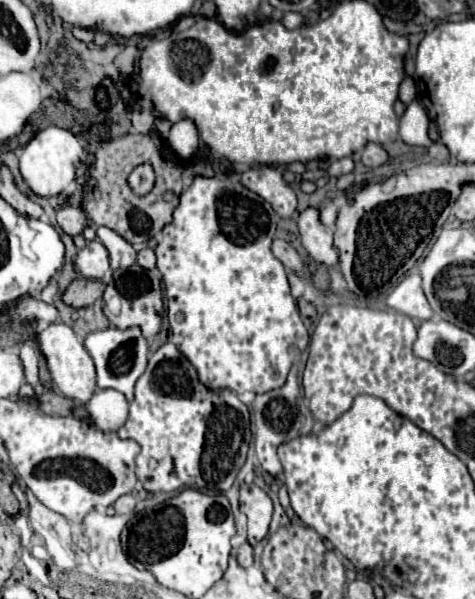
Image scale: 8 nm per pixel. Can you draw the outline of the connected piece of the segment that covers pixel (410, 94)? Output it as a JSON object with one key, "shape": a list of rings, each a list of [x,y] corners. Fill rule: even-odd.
{"shape":[[[405,77],[403,79],[403,83],[401,83],[401,87],[399,87],[399,99],[405,103],[405,105],[409,105],[413,99],[415,99],[415,83],[413,83],[413,79],[411,77]]]}

